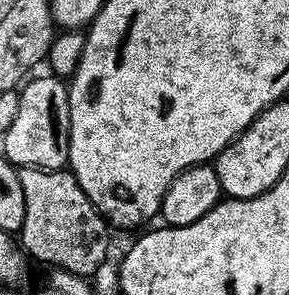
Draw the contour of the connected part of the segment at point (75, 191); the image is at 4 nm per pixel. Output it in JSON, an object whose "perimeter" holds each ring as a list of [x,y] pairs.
{"perimeter":[[[21,168],[19,173],[22,194],[26,194],[26,218],[20,227],[18,240],[25,253],[33,261],[41,260],[42,263],[52,268],[61,268],[70,274],[92,278],[92,275],[103,266],[104,259],[108,256],[108,232],[110,233],[108,221],[90,202],[90,198],[86,198],[82,186],[78,186],[76,176],[71,170],[51,172],[45,168]]]}

